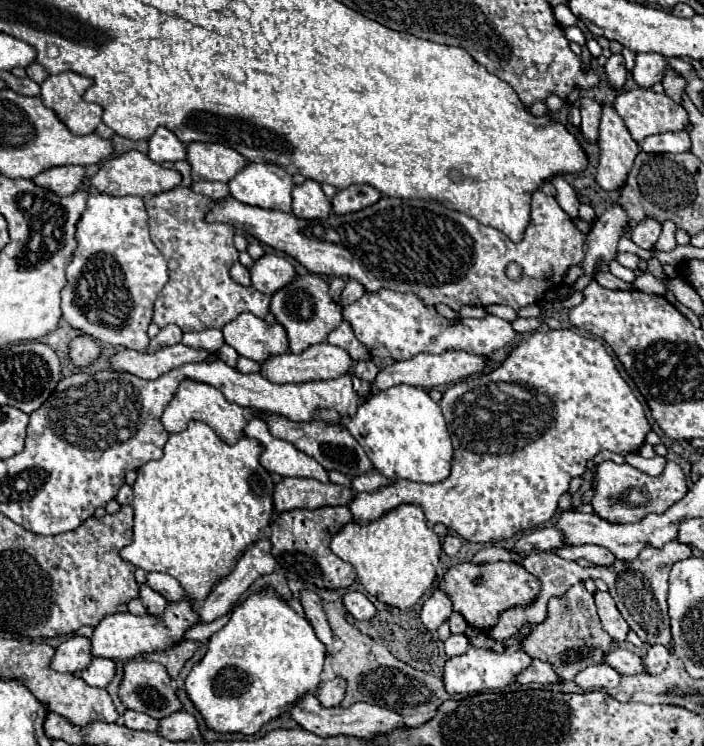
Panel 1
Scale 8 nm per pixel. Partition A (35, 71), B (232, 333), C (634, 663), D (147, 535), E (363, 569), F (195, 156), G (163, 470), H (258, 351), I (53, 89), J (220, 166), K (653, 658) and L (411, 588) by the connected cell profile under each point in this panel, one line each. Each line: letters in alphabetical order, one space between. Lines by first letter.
A
B H
C
D G
E L
F J
I
K

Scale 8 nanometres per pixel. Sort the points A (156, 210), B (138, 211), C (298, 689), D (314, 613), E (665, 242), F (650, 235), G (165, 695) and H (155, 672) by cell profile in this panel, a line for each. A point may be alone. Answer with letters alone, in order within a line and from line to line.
A
B
C
D
E
F
G H

